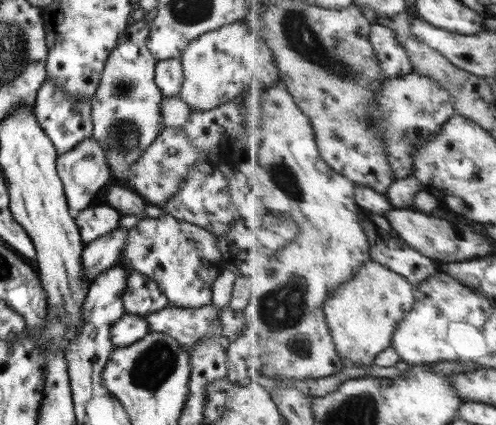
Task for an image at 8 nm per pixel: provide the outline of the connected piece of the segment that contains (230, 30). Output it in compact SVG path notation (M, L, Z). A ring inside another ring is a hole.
M243 20L203 33L189 43L178 59L183 67L182 89L178 96L196 112L211 110L234 100L244 88L267 88L282 78L270 45L260 31L258 35L252 35Z

